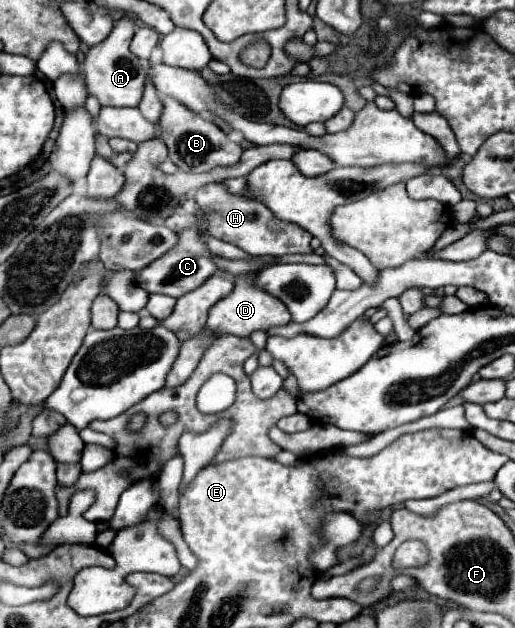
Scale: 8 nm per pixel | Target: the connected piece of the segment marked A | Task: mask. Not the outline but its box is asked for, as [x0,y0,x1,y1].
[83,17,145,107]

